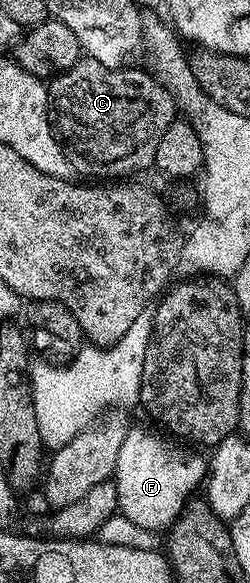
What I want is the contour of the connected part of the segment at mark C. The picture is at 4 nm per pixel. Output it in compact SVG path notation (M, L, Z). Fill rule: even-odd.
M82 56L67 70L55 73L49 79L52 125L75 171L95 174L98 180L118 180L121 174L149 171L153 167L156 144L160 144L164 128L176 120L174 100L153 73L130 69L113 70L95 58Z

